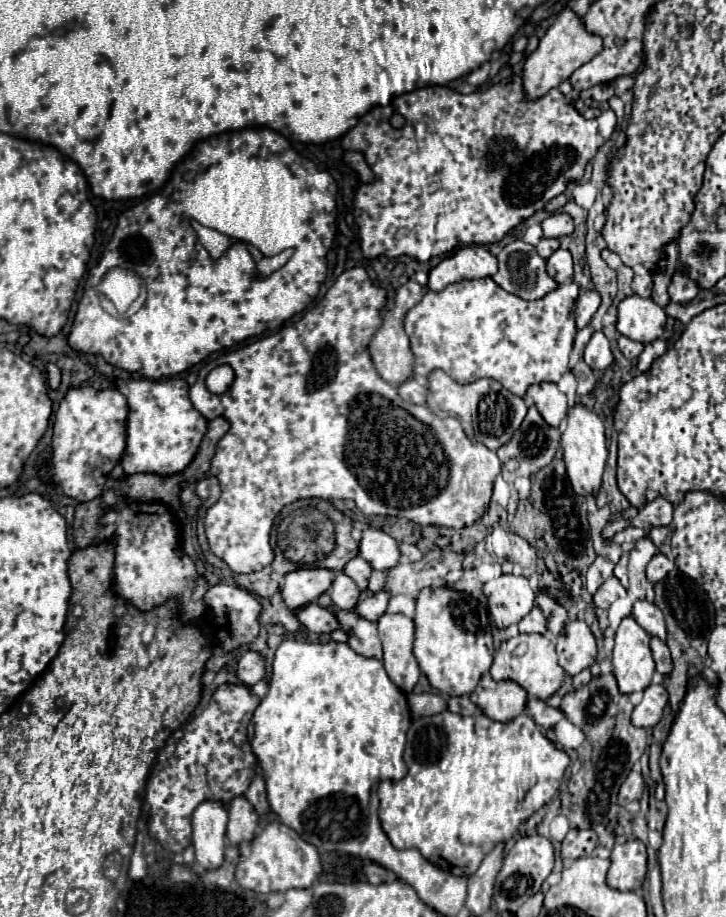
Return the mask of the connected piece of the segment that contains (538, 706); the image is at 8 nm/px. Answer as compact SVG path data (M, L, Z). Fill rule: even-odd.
M537 698L529 700L527 710L529 710L531 718L535 720L535 724L539 724L539 726L545 728L545 730L555 728L557 722L565 718L565 714L563 714L561 708L551 708L551 706L547 706L543 700L537 700Z

